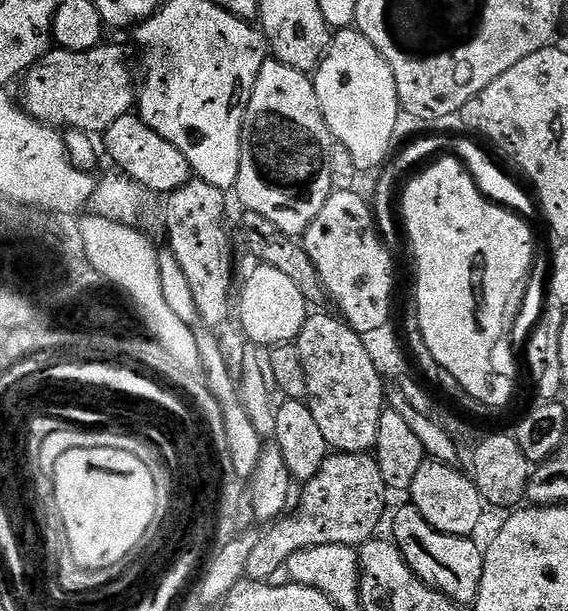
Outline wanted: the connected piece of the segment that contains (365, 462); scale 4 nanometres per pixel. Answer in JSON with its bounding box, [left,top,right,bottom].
[246,454,388,583]

